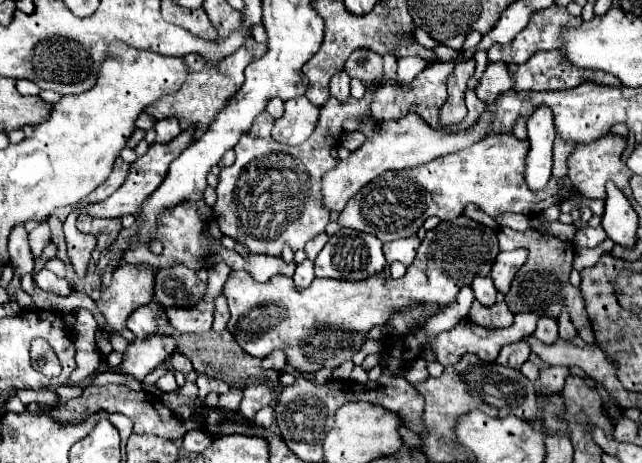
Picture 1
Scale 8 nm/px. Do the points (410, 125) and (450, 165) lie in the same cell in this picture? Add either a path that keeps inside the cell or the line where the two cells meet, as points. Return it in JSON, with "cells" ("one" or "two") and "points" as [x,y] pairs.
{"cells":"two","points":[[361,189],[374,179],[382,176],[385,172],[410,170],[418,165],[435,161],[440,157],[457,153],[475,145],[489,134]]}

